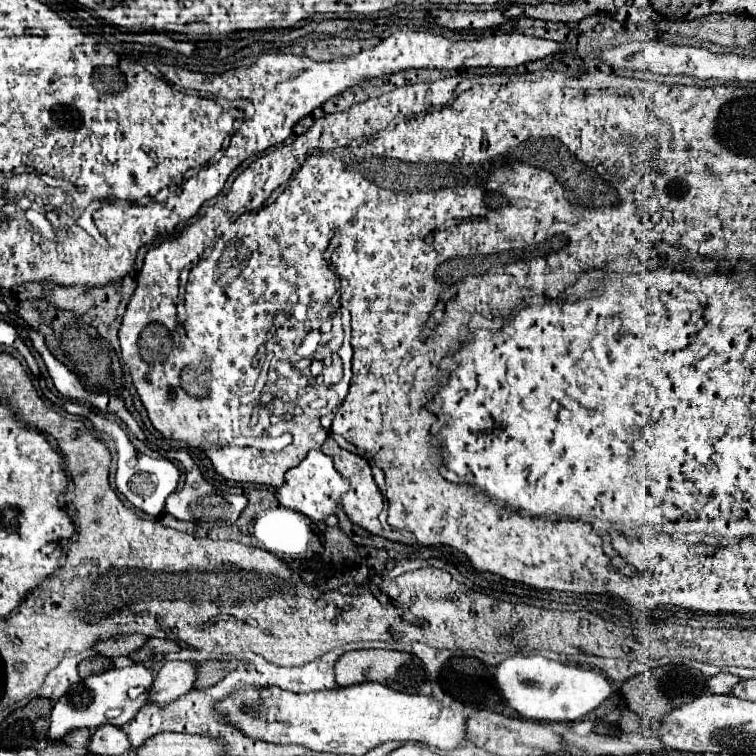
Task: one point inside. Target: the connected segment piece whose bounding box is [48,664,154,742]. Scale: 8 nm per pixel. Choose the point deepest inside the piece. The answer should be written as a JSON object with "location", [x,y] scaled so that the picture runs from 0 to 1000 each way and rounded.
{"location":[136,923]}

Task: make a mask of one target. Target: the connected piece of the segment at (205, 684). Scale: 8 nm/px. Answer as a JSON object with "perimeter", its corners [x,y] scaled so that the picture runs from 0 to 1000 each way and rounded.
{"perimeter":[[[270,876],[262,881],[262,894],[259,894],[259,913],[272,913],[278,907],[283,907],[291,897],[296,897],[304,886],[310,886],[315,881],[315,876]]]}

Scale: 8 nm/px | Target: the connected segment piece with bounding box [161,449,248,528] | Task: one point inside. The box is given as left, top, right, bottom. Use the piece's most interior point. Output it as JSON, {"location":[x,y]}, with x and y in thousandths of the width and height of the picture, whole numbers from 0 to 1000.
{"location":[259,663]}

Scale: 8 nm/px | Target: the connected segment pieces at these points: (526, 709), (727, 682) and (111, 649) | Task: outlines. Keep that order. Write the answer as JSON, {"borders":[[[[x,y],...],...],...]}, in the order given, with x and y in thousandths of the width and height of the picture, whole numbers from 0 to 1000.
{"borders":[[[[685,865],[669,870],[656,884],[653,897],[672,934],[680,937],[690,950],[709,955],[762,955],[791,937],[812,915],[807,899],[791,886],[743,878],[709,865]]],[[[947,892],[937,899],[937,913],[944,918],[966,918],[968,910],[979,902],[976,894],[968,892]]],[[[172,839],[172,841],[153,841],[153,844],[143,844],[138,849],[130,849],[124,854],[124,860],[135,868],[143,870],[156,870],[156,868],[172,868],[180,860],[185,860],[193,852],[193,841],[190,839]]]]}

